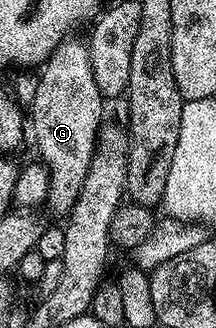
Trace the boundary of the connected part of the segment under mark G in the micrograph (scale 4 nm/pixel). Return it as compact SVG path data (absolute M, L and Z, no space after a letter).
M77 39L64 40L40 65L41 77L33 88L31 136L37 139L40 163L45 164L49 171L48 207L61 214L68 213L79 198L91 166L97 134L103 127L101 115L105 112L106 104L99 86L95 86L88 43L84 39Z

